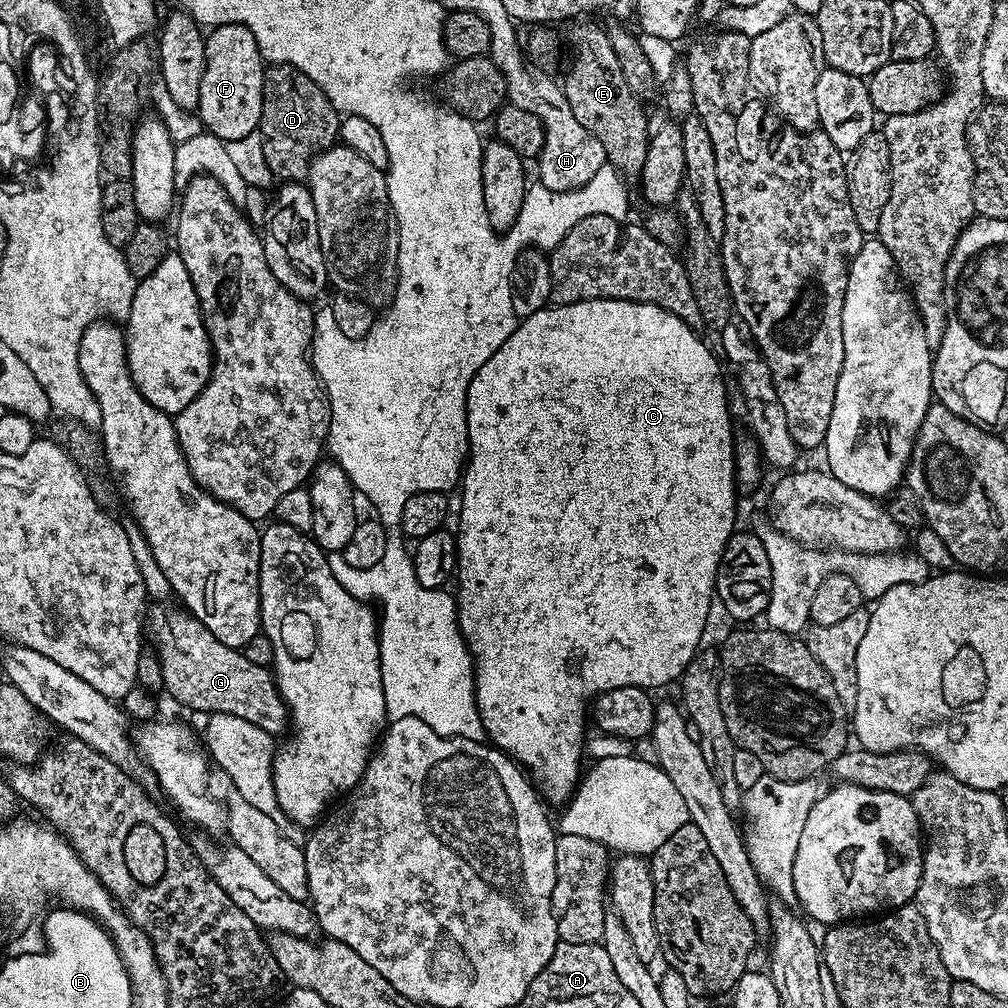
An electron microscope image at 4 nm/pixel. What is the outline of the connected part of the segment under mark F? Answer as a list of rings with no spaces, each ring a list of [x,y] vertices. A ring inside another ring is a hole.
[[[221,24],[207,33],[204,42],[204,73],[198,115],[209,133],[225,142],[255,133],[264,109],[265,57],[260,55],[254,34],[242,24]]]

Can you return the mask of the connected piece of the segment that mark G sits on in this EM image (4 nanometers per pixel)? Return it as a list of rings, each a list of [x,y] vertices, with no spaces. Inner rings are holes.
[[[156,608],[146,616],[146,636],[156,643],[154,651],[162,666],[164,692],[196,712],[246,718],[246,722],[254,722],[258,730],[266,730],[274,738],[279,737],[279,732],[287,733],[290,728],[288,706],[278,690],[273,669],[250,662],[241,649],[218,642],[191,612],[179,611]]]

